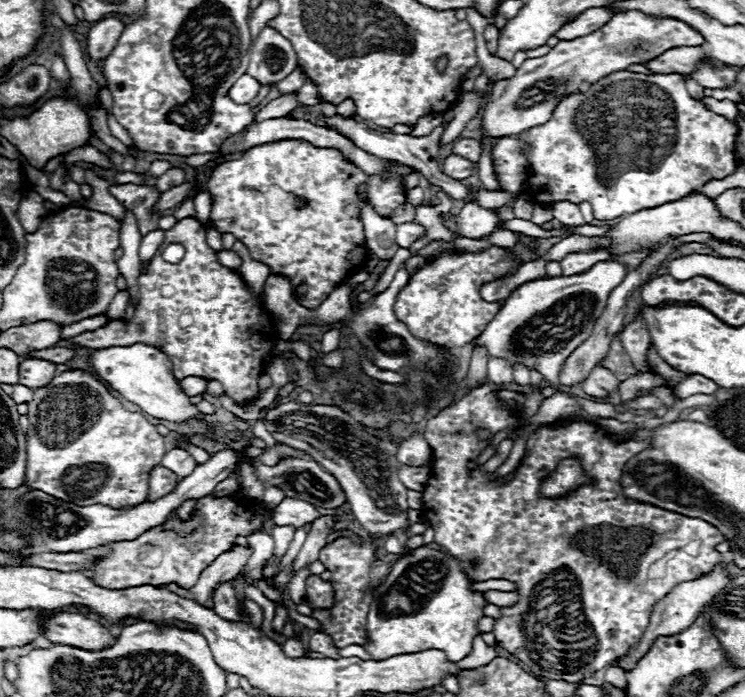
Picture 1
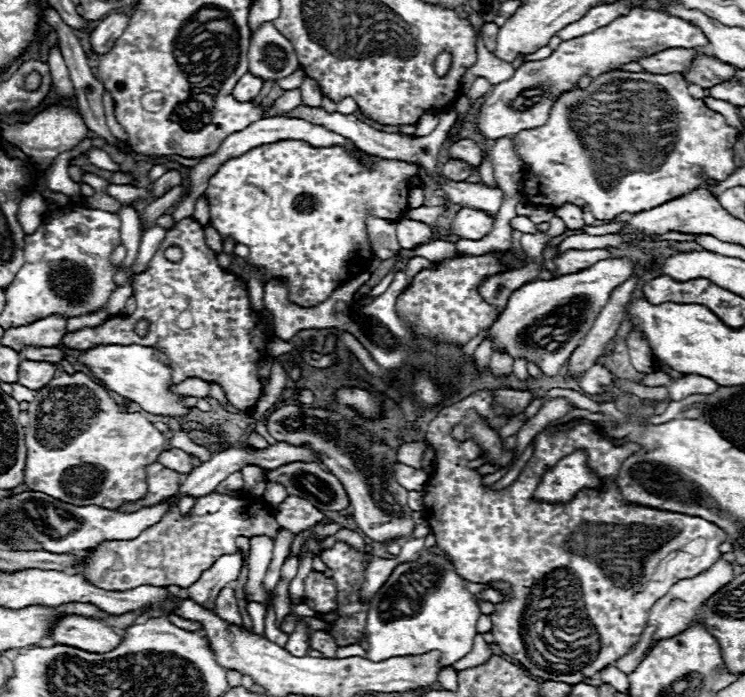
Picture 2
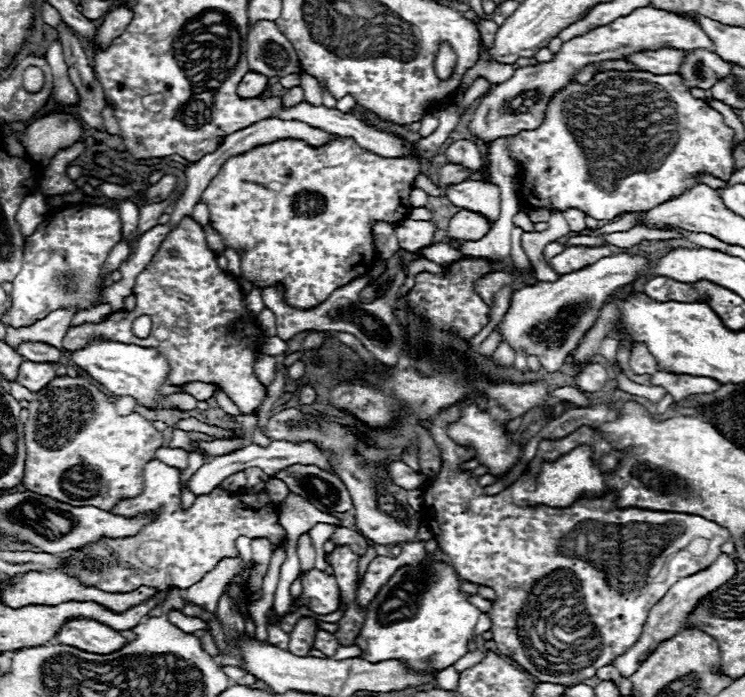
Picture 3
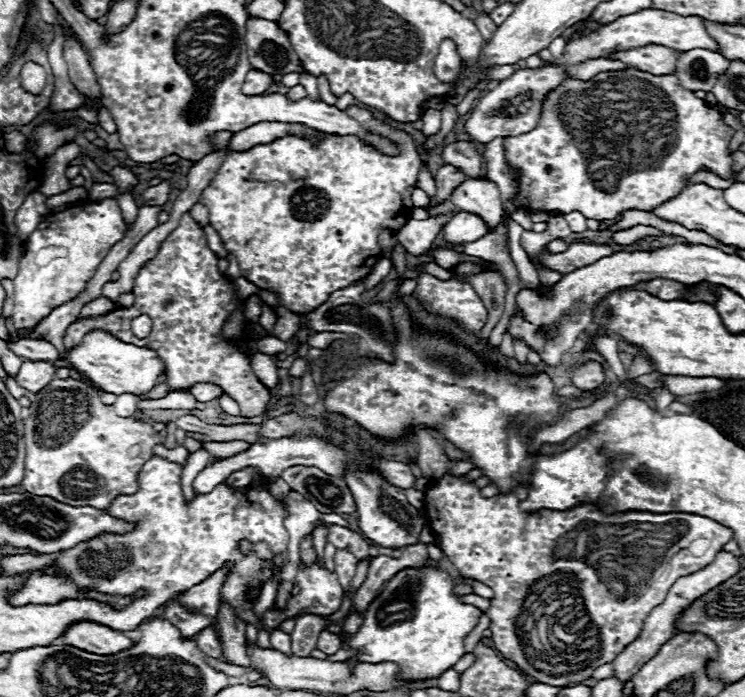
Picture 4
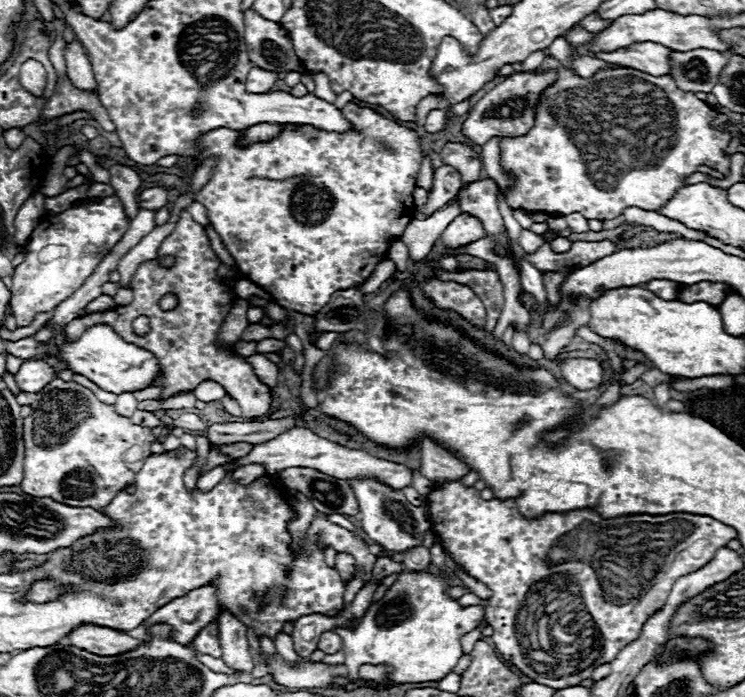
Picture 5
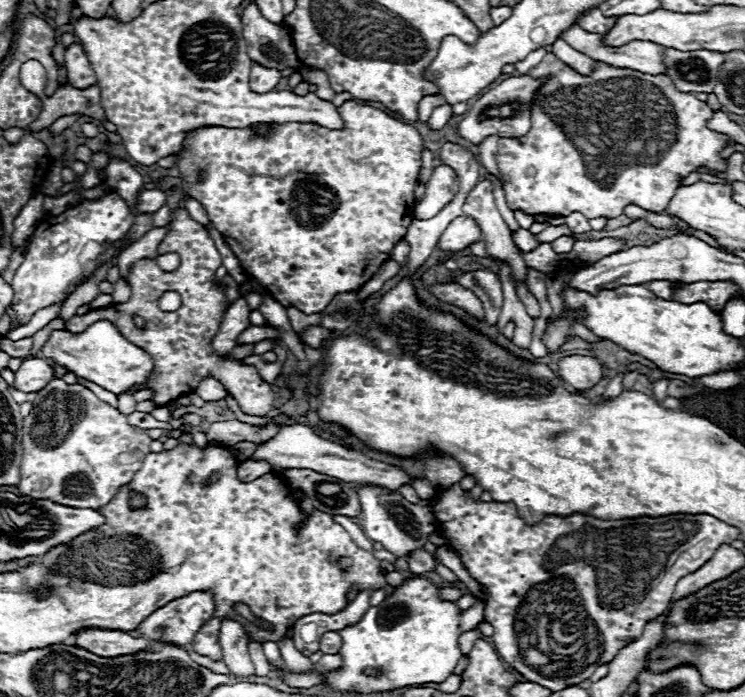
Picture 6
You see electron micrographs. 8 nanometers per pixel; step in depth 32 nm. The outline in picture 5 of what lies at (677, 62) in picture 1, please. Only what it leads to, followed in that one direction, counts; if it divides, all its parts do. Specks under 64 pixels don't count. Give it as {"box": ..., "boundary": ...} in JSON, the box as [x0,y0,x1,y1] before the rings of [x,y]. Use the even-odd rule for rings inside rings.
{"box":[590,42,668,76],"boundary":[[[654,42],[630,44],[614,52],[598,52],[590,56],[610,64],[618,64],[622,68],[634,68],[646,74],[656,74],[656,76],[668,74],[668,48]]]}

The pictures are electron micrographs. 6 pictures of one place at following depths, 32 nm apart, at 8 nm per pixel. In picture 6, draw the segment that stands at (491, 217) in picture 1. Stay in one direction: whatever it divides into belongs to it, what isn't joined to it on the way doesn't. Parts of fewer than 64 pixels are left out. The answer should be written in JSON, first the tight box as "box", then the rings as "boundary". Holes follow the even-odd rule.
{"box":[438,218,480,252],"boundary":[[[456,218],[440,236],[438,246],[444,252],[458,252],[474,244],[478,238],[480,238],[480,228],[476,226],[476,222],[472,222],[470,218]]]}

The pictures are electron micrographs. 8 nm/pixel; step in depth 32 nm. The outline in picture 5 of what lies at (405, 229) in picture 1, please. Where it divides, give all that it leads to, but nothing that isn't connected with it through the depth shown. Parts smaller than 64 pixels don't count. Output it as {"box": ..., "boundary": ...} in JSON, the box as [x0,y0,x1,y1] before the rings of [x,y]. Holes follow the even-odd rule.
{"box":[399,200,462,261],"boundary":[[[452,200],[450,206],[436,212],[432,218],[424,218],[424,220],[414,218],[399,238],[408,247],[412,261],[425,259],[432,251],[436,240],[440,238],[440,234],[446,230],[446,226],[460,214],[462,214],[460,202]]]}

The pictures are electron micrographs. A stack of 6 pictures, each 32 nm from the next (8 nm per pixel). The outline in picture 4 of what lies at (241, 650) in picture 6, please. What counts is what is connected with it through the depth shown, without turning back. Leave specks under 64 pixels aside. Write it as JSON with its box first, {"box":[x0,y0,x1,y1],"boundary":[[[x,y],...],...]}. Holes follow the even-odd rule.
{"box":[216,604,250,668],"boundary":[[[220,604],[220,614],[216,616],[222,642],[222,658],[228,664],[250,668],[250,658],[246,654],[246,624],[230,612],[232,610],[228,604]]]}

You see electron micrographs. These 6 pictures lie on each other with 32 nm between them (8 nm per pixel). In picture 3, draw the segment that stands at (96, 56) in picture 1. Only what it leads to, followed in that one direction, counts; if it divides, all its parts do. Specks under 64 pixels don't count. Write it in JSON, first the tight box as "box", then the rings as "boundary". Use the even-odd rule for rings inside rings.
{"box":[96,2,134,48],"boundary":[[[130,2],[112,8],[106,14],[104,22],[100,24],[100,30],[98,30],[98,36],[96,36],[98,46],[104,48],[104,46],[108,46],[108,42],[112,42],[112,38],[116,38],[116,34],[122,34],[126,30],[126,26],[130,24],[132,16],[134,16],[134,10],[132,10]]]}

